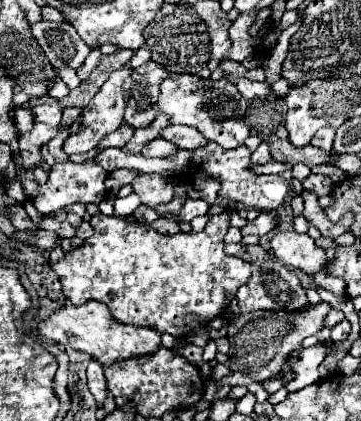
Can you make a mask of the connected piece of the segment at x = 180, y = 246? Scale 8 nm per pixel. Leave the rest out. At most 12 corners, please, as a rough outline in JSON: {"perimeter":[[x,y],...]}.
{"perimeter":[[229,213],[161,235],[93,215],[57,255],[63,295],[173,337],[225,315],[251,277]]}

